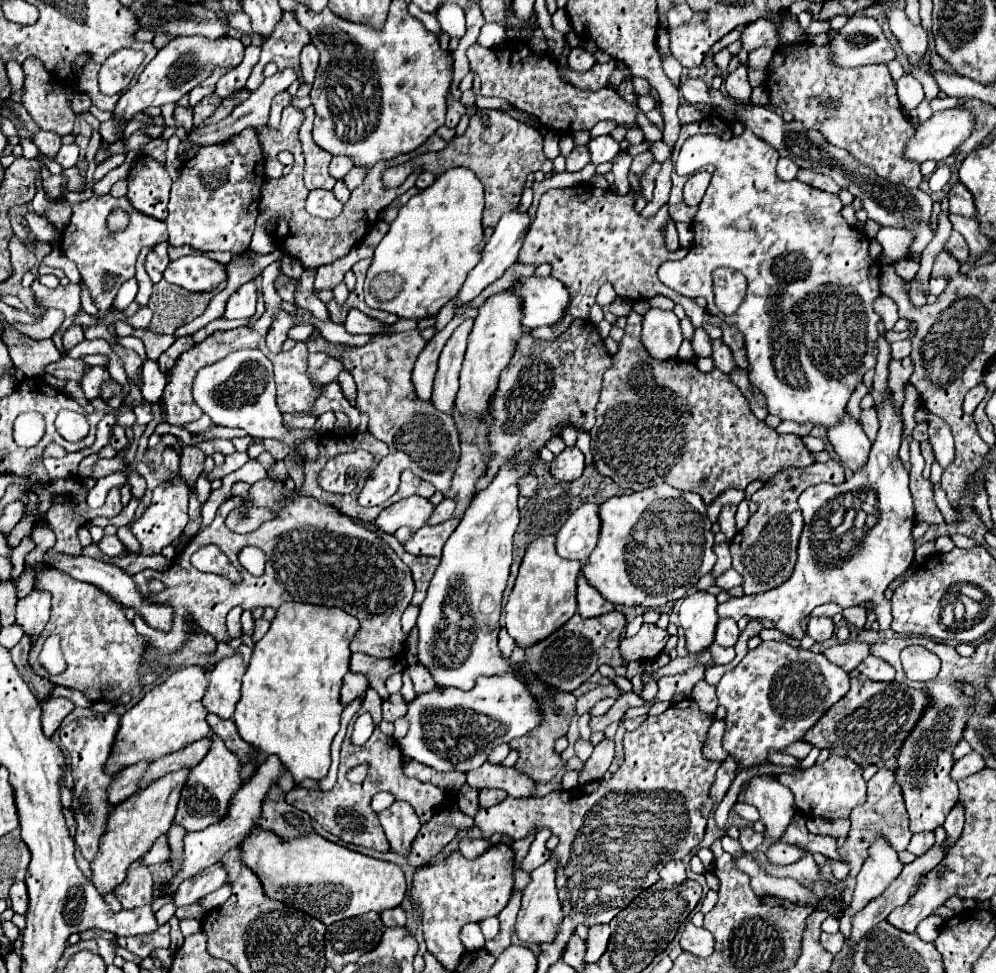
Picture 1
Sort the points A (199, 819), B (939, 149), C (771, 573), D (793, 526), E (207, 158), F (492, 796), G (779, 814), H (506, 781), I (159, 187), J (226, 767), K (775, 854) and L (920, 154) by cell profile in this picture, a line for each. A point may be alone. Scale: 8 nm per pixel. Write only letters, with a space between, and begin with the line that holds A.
A J
B L
C D
E
F
G
H
I
K

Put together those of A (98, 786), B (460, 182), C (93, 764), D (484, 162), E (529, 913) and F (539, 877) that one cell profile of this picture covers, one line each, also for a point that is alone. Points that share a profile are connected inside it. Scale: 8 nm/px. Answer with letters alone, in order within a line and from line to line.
A C
B
D
E F

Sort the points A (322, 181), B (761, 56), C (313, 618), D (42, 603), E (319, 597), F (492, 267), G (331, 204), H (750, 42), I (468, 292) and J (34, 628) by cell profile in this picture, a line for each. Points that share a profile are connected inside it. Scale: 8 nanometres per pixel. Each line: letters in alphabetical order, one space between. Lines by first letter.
A
B
C
D J
E
F I
G
H

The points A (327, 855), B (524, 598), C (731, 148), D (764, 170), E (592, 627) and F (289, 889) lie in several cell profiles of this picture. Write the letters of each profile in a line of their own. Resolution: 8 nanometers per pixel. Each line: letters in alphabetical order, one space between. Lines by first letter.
A F
B
C D
E

